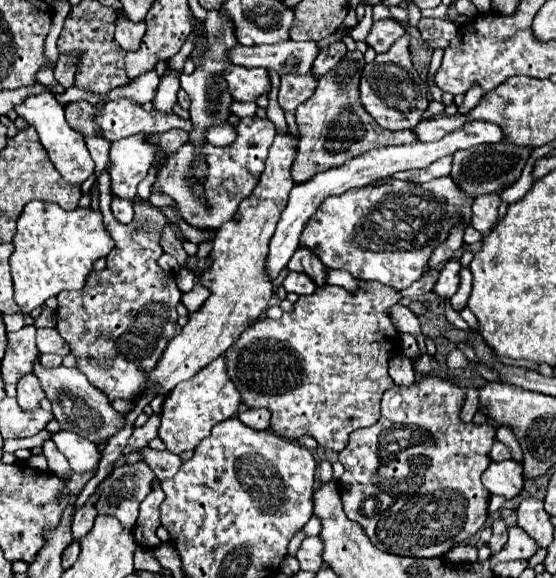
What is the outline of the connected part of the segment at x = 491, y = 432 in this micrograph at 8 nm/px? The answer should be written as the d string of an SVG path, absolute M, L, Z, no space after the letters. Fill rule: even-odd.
M423 375L409 387L395 385L391 389L387 389L383 393L383 399L381 399L381 417L379 417L379 421L375 425L367 427L367 429L357 429L357 431L351 433L347 447L339 453L339 461L345 467L345 473L339 479L339 493L343 495L341 499L343 499L345 515L351 521L355 521L355 523L359 523L363 527L363 531L367 533L367 537L371 539L371 543L375 547L379 547L379 549L383 549L387 553L405 555L405 557L441 557L443 553L453 549L457 543L473 537L477 531L483 529L483 525L485 525L485 521L489 517L489 491L483 487L481 475L491 463L489 451L491 451L491 445L495 441L495 425L493 423L475 425L473 421L463 423L459 419L463 403L465 403L465 391L463 389L459 389L457 385L453 385L449 381L443 381L443 379L435 377L435 375Z

